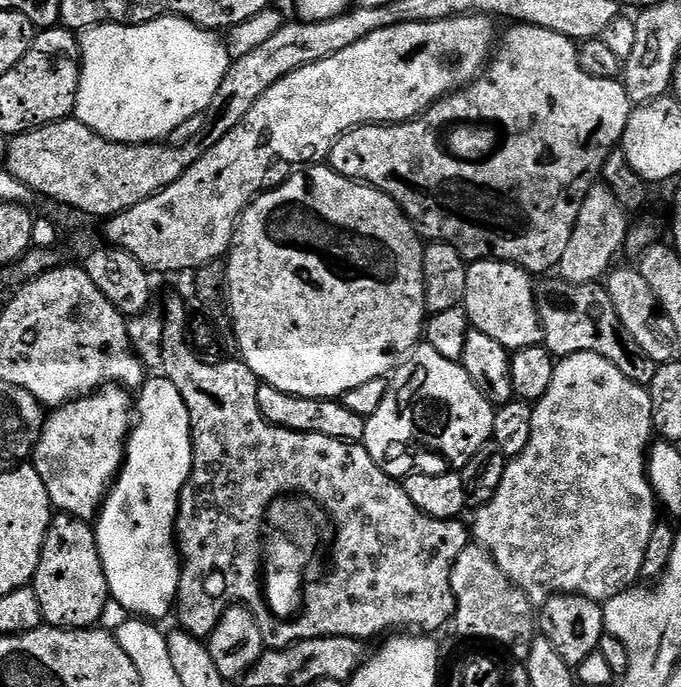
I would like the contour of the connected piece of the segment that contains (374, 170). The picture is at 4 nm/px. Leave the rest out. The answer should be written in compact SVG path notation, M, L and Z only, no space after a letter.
M513 23L509 28L512 29L505 36L503 33L488 67L473 84L461 88L459 92L449 92L438 103L431 104L425 112L421 112L415 120L407 120L404 124L365 124L363 128L350 130L342 138L338 138L327 163L339 176L368 184L379 192L384 192L416 225L417 232L425 241L454 246L454 250L458 250L458 254L462 254L469 262L504 260L508 264L517 264L519 268L527 268L533 274L539 274L547 268L555 269L559 265L562 253L570 242L570 234L578 222L582 202L603 173L606 158L619 145L634 105L620 80L603 80L586 74L580 61L577 41L533 24Z

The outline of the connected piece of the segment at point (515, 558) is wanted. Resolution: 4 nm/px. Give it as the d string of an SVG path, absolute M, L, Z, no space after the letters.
M593 352L582 354L570 354L557 359L554 370L554 382L550 382L550 390L541 400L535 401L532 409L532 429L530 430L530 442L522 454L511 457L508 460L506 470L502 474L502 482L490 498L481 508L475 509L476 516L470 520L470 536L475 543L492 555L496 565L506 574L506 578L516 588L522 588L524 595L532 601L533 605L542 606L552 596L567 594L570 596L585 596L591 600L601 602L622 594L627 588L633 587L640 580L642 562L646 558L646 546L652 537L652 531L658 523L658 501L652 484L648 480L648 453L654 440L652 427L652 399L647 387L638 382L630 382L614 362L602 358Z

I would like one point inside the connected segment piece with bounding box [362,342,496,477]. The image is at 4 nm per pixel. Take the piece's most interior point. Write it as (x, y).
(431, 400)

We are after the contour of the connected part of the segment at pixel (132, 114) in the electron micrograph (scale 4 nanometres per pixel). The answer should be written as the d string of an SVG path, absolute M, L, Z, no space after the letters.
M170 15L160 16L157 20L151 20L145 24L99 24L93 28L85 28L79 33L80 41L80 85L78 86L78 98L76 99L75 119L82 121L90 130L94 130L102 138L113 140L119 144L154 144L167 141L168 135L182 122L190 118L207 113L208 107L212 105L214 94L218 94L218 86L222 86L222 78L226 78L230 57L228 45L223 39L220 40L215 31L200 28L191 24L183 16Z

